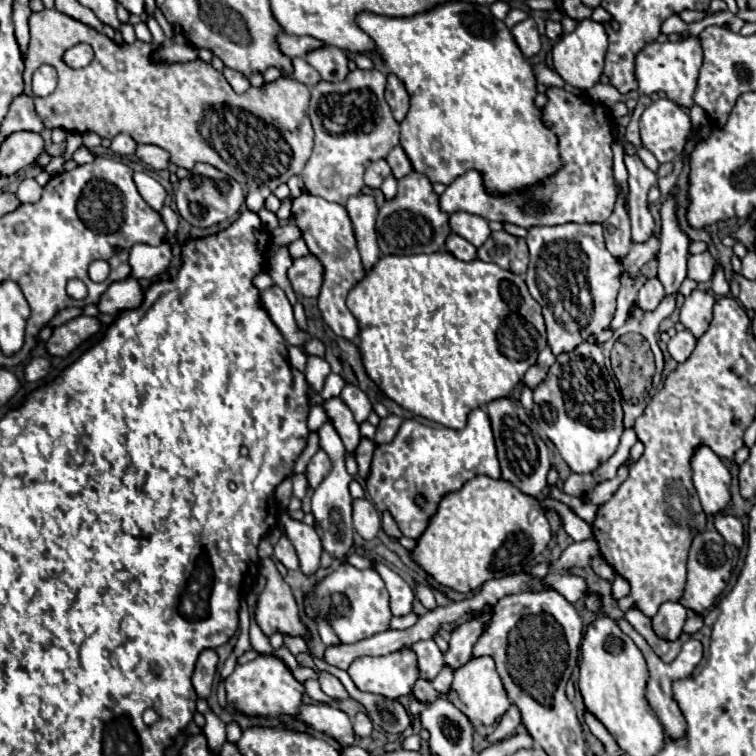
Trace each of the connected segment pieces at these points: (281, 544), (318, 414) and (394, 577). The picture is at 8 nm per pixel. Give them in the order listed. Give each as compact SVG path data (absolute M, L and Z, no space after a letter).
M282 536L276 546L274 546L274 558L278 562L282 562L288 570L296 570L298 568L298 556L296 556L296 550L294 546L290 544L290 540L286 536Z
M312 406L310 416L308 416L308 428L310 428L310 432L318 430L324 422L326 422L326 412L322 410L322 406Z
M376 564L376 572L386 582L386 588L388 588L388 594L390 594L390 610L392 610L392 614L394 616L410 614L412 612L412 602L414 602L412 588L396 572L392 572L384 564Z

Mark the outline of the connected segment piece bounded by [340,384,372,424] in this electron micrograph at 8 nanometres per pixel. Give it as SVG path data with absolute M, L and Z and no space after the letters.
M346 384L342 388L342 392L340 392L340 398L352 410L352 414L354 414L358 424L362 424L368 418L368 414L372 412L372 404L370 404L368 396L358 386L354 386L354 384Z

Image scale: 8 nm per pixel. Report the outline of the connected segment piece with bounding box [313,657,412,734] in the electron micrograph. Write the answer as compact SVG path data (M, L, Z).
M313 657L313 662L318 670L334 674L344 684L348 694L366 708L370 720L374 724L378 724L384 732L388 732L388 734L402 734L411 725L412 721L408 712L397 700L386 700L384 696L374 696L374 694L362 694L354 686L354 682L350 680L350 676L344 670L329 665L324 660L316 657Z

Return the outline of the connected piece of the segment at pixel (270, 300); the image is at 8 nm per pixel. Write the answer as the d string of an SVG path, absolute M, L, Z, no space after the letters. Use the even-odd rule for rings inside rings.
M270 286L266 290L260 292L260 304L264 306L266 314L272 318L272 322L280 328L280 332L284 334L286 342L292 346L302 346L306 332L302 332L296 322L294 322L294 314L292 314L292 306L284 294L284 290L280 286Z

